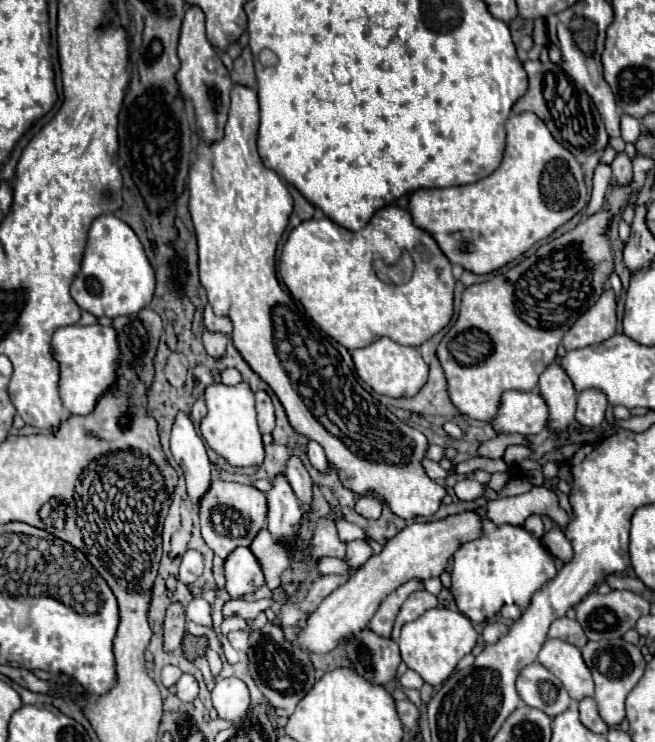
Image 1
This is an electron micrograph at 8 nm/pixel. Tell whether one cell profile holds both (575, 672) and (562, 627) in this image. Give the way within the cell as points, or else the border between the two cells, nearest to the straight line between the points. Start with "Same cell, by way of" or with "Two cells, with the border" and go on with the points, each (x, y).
Two cells, with the border (548, 638), (561, 639), (561, 641), (566, 641), (567, 643), (571, 643), (571, 645), (574, 645), (575, 647), (579, 647), (579, 649), (581, 649)

